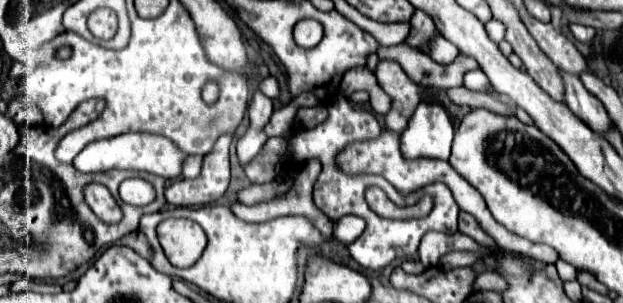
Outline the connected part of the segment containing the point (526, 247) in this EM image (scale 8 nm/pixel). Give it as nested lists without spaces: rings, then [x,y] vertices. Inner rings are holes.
[[[382,131],[382,135],[374,141],[368,141],[368,143],[356,143],[352,147],[346,149],[346,153],[338,155],[338,163],[340,167],[346,171],[346,173],[378,173],[382,175],[384,179],[388,179],[400,193],[412,193],[412,191],[418,191],[430,183],[444,183],[448,185],[448,189],[454,193],[454,199],[458,203],[458,207],[470,215],[476,217],[476,221],[480,223],[480,227],[506,251],[514,251],[514,253],[520,253],[524,257],[530,257],[534,261],[542,261],[542,263],[556,263],[558,261],[558,255],[552,247],[544,245],[544,243],[532,243],[520,235],[512,235],[508,229],[500,227],[500,223],[496,223],[482,199],[482,195],[466,183],[464,177],[460,177],[454,167],[450,163],[444,163],[444,161],[438,161],[438,159],[414,159],[414,161],[408,161],[402,157],[400,153],[400,135],[392,133],[392,131]]]

